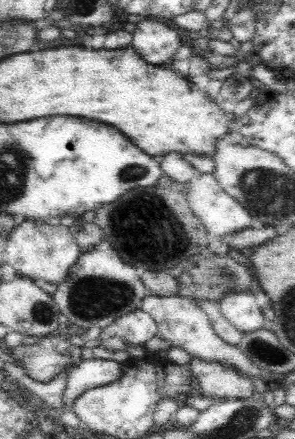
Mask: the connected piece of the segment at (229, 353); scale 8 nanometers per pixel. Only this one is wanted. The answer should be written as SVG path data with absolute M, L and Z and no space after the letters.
M148 294L142 300L140 310L148 313L156 322L157 335L161 339L166 339L166 341L170 341L175 346L183 348L186 353L195 355L198 359L204 361L217 361L218 363L229 365L242 375L249 375L249 377L258 375L260 377L262 370L258 366L254 366L244 352L224 343L216 335L216 332L212 329L209 317L206 316L206 313L199 307L196 301L180 295L160 297L159 295Z

